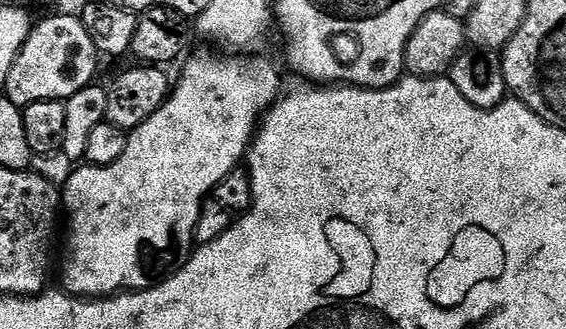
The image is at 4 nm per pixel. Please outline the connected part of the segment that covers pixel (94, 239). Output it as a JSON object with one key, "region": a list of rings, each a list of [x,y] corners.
{"region":[[[201,52],[198,56],[190,55],[184,61],[185,69],[181,72],[181,77],[176,77],[172,85],[169,97],[143,122],[139,127],[129,132],[127,150],[123,150],[123,156],[119,162],[111,162],[111,166],[94,168],[92,166],[77,166],[69,176],[65,188],[63,184],[63,212],[69,215],[69,241],[65,244],[65,261],[61,264],[61,284],[60,287],[71,296],[78,298],[104,298],[120,293],[122,290],[140,290],[150,287],[162,280],[166,276],[172,276],[186,260],[189,259],[195,248],[193,231],[199,222],[201,213],[201,201],[212,193],[213,187],[227,174],[231,174],[233,168],[238,167],[246,159],[249,145],[253,143],[254,135],[259,127],[259,121],[264,113],[268,112],[271,105],[278,99],[277,92],[277,72],[265,60],[249,60],[253,58],[233,58],[212,56],[209,52]]]}

